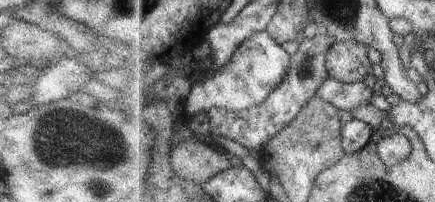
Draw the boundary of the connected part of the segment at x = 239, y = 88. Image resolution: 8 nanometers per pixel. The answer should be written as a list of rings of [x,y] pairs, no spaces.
[[[267,30],[252,34],[236,47],[230,64],[207,79],[188,84],[184,101],[185,115],[208,111],[211,107],[240,111],[260,105],[282,81],[289,70],[291,59],[291,55],[285,52],[285,48]]]

